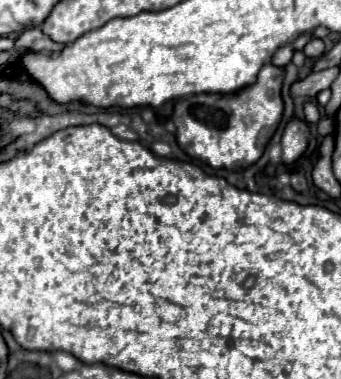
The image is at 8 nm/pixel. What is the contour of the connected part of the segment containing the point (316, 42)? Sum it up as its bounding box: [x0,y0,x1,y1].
[304,39,324,59]

